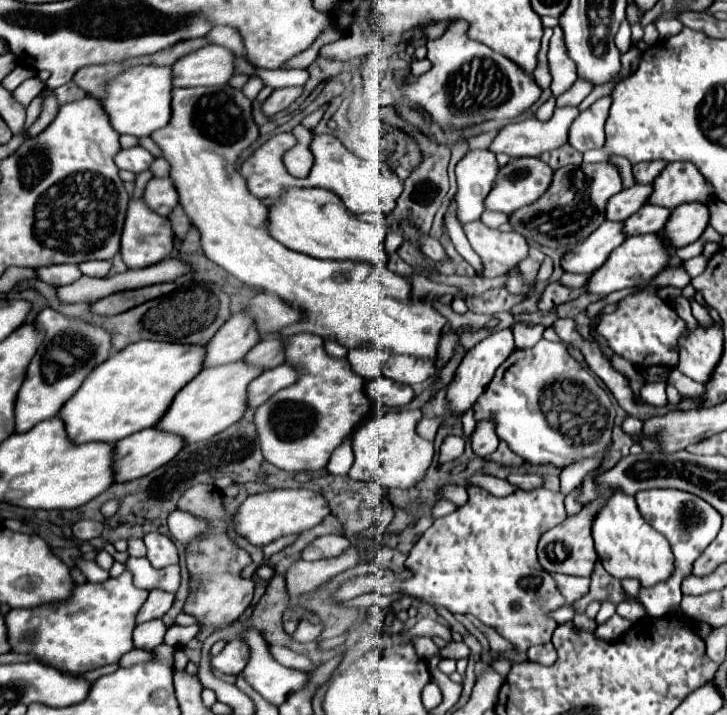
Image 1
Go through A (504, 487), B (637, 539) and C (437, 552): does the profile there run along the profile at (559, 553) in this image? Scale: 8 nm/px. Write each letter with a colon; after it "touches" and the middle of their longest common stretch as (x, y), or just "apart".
A: apart
B: touches (591, 531)
C: touches (537, 545)

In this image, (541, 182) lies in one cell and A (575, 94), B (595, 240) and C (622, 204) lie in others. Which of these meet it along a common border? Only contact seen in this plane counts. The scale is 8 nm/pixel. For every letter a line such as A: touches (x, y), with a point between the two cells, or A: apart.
A: apart
B: apart
C: apart

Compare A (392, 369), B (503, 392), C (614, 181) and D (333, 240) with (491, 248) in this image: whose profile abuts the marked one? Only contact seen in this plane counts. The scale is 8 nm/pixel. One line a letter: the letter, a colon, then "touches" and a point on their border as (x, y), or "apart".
A: apart
B: apart
C: touches (521, 235)
D: apart

